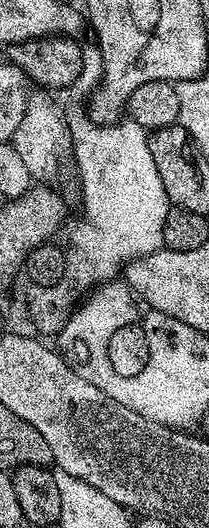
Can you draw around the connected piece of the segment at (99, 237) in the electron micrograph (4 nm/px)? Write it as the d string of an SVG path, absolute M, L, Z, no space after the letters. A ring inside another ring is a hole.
M68 115L70 137L73 150L72 159L77 164L83 188L85 218L72 230L69 246L65 248L65 276L63 287L71 296L87 290L101 282L113 279L131 262L145 258L164 247L163 224L169 215L171 203L166 188L159 177L159 170L152 159L148 131L133 119L127 118L118 123L101 126L88 116Z

